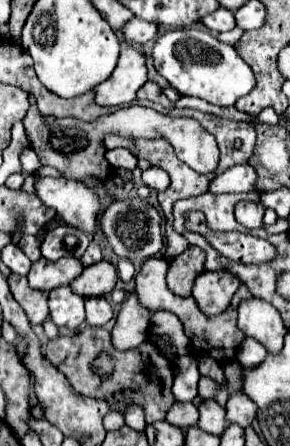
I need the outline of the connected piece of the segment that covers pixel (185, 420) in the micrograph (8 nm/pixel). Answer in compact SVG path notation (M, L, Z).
M175 402L171 406L171 410L167 412L167 422L181 428L181 430L187 430L191 426L197 424L197 418L199 418L199 412L197 408L191 404L191 402Z

